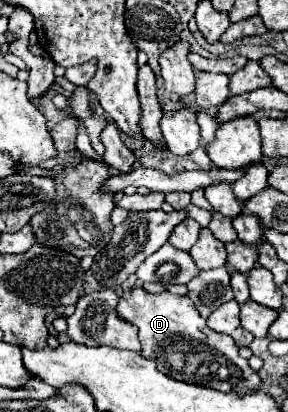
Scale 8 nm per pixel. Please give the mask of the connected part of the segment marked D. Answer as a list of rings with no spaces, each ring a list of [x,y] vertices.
[[[132,287],[118,299],[116,315],[138,327],[142,343],[140,355],[152,359],[156,369],[164,371],[164,375],[176,381],[196,383],[218,391],[234,391],[240,395],[258,389],[260,377],[248,367],[248,361],[238,355],[232,337],[208,329],[206,319],[194,309],[194,303],[188,297],[178,297],[168,291],[148,293],[142,287]]]

